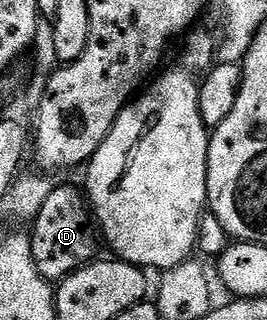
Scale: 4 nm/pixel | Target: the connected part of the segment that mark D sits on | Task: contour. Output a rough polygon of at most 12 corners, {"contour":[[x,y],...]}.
{"contour":[[60,183],[33,217],[35,270],[66,280],[98,259],[80,187]]}

